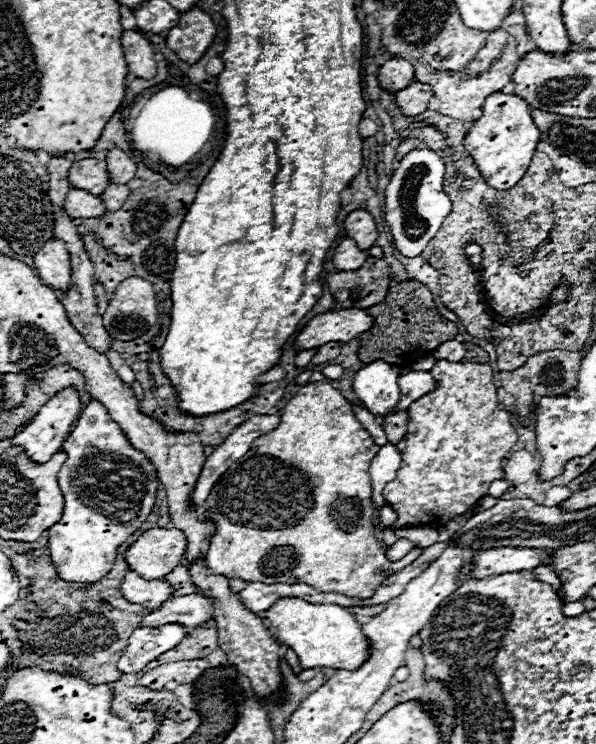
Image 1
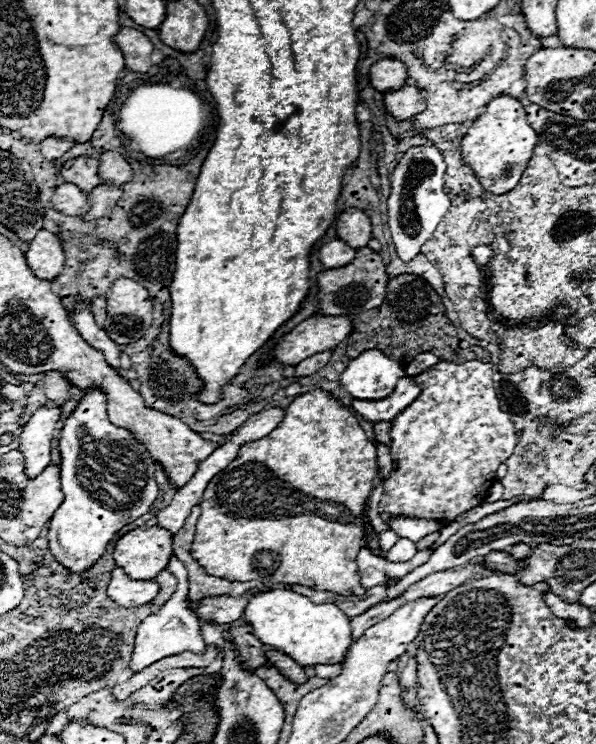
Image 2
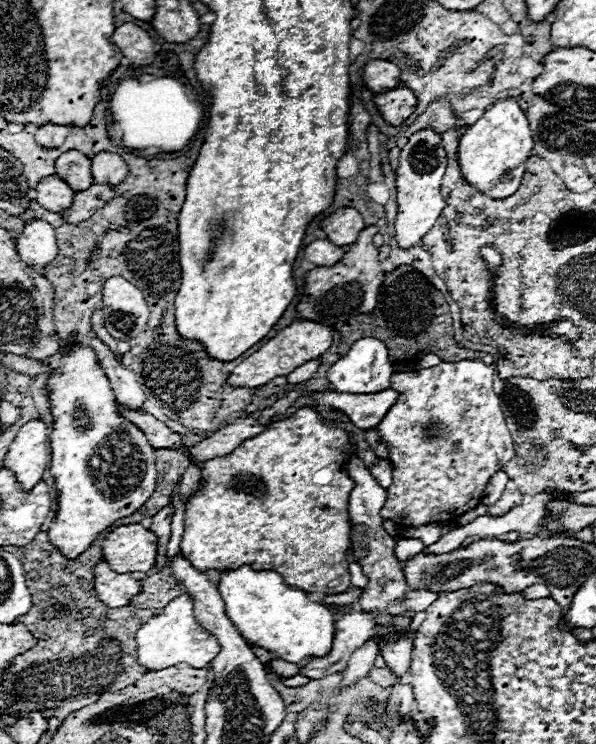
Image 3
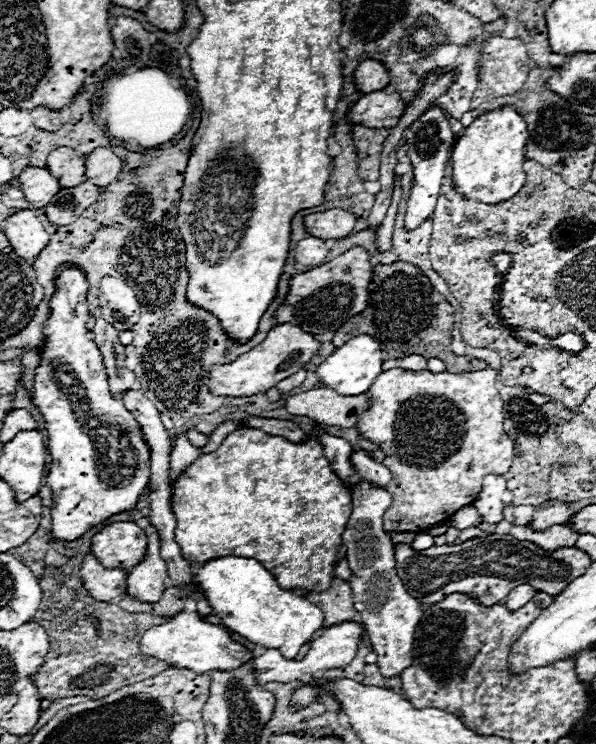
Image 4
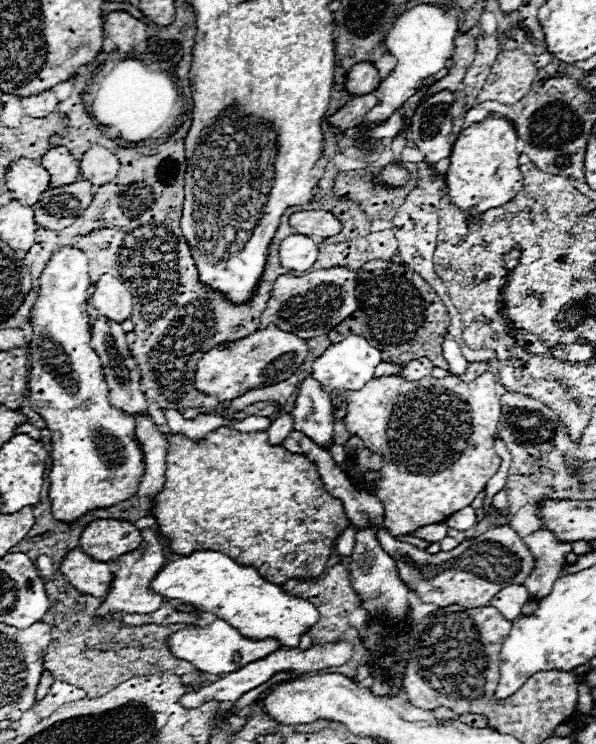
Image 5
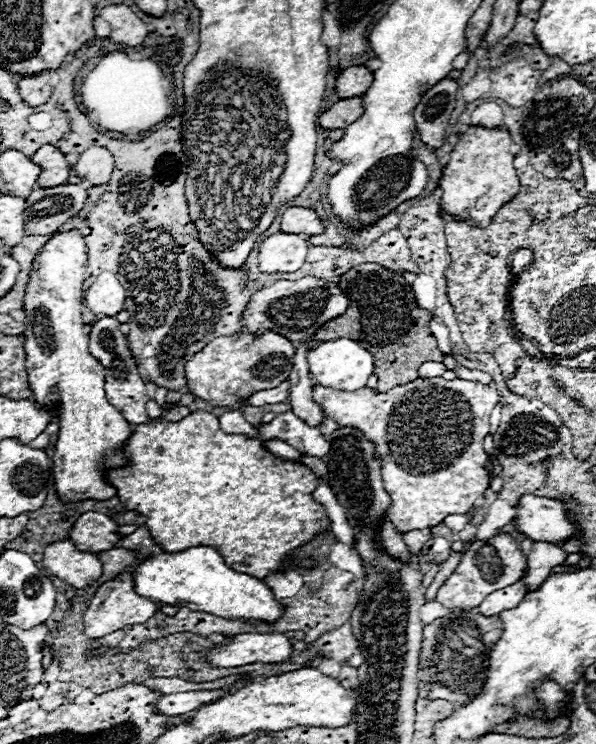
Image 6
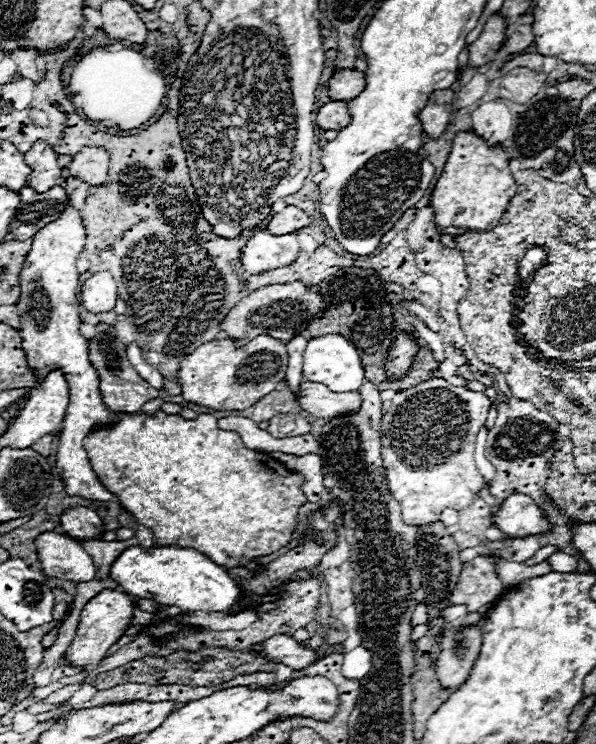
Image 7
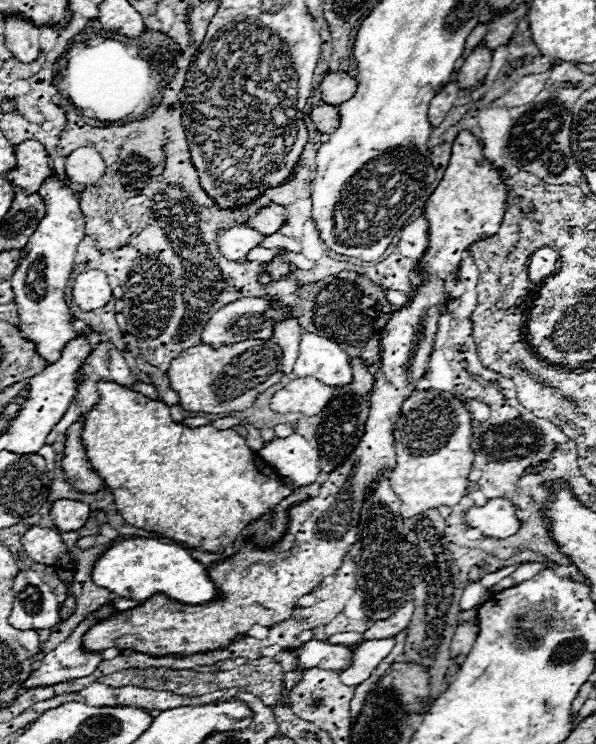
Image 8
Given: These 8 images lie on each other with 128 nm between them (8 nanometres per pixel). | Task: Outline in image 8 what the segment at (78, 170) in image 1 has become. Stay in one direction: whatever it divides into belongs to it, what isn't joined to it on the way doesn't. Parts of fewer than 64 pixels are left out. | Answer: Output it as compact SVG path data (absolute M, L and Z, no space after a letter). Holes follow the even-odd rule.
M28 140L16 146L16 168L6 172L6 180L12 180L14 186L28 194L34 194L52 172L44 146L36 140Z

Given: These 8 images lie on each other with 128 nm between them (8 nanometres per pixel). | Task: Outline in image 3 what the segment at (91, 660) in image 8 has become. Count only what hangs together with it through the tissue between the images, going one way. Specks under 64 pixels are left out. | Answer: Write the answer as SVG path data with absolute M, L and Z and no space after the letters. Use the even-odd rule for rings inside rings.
M164 506L158 514L152 516L152 526L150 530L158 536L158 556L154 568L164 568L166 566L166 544L170 540L170 520L172 520L172 508Z

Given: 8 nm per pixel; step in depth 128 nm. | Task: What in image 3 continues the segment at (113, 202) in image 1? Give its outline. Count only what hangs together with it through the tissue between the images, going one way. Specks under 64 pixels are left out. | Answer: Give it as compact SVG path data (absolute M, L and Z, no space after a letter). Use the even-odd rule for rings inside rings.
M92 184L88 190L80 190L80 192L74 192L72 196L72 204L70 208L66 208L62 214L62 218L66 222L80 222L80 220L86 220L90 218L98 208L102 208L110 198L114 196L114 190L112 186L106 186L106 184Z

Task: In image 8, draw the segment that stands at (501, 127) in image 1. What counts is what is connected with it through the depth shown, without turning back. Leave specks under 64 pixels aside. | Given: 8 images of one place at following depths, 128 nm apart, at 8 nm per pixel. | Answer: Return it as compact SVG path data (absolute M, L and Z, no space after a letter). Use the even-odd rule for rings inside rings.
M466 130L460 132L452 144L452 156L444 178L432 196L428 196L424 208L424 218L428 220L428 246L420 260L420 276L424 282L414 288L400 310L392 312L384 328L380 368L374 374L370 416L364 424L364 436L350 452L348 460L338 464L338 468L328 474L328 480L320 484L318 496L288 508L284 536L270 548L246 542L234 556L216 560L214 566L208 568L208 576L212 576L212 582L220 588L216 600L190 606L156 594L136 608L96 622L82 636L86 652L118 648L120 652L148 652L150 656L190 656L228 648L256 624L270 628L290 618L298 600L342 566L346 552L356 542L360 508L370 488L382 472L396 466L394 426L400 418L402 402L414 394L416 384L426 372L436 340L440 308L452 300L444 288L446 278L458 272L462 256L472 242L494 236L502 224L506 186L500 176L502 172L484 158L478 138Z

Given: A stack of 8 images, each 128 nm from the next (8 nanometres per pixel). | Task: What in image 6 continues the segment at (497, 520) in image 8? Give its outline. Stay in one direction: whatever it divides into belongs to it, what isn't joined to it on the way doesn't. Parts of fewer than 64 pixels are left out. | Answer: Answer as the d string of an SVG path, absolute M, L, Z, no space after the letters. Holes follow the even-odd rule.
M524 494L516 506L516 530L530 540L560 544L570 538L576 528L564 514L560 500Z

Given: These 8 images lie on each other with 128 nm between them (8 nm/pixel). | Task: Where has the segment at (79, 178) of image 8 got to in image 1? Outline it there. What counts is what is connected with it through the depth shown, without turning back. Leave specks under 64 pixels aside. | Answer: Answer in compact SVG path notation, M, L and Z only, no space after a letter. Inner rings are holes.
M114 148L106 154L106 164L108 164L108 178L114 184L126 184L136 176L136 162L120 148Z

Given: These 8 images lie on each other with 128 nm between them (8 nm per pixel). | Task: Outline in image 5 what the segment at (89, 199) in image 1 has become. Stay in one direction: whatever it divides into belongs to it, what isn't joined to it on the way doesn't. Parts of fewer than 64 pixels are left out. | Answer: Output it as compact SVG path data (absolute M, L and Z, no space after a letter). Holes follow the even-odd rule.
M18 158L6 170L6 186L22 204L36 204L40 194L48 190L48 170L28 158Z

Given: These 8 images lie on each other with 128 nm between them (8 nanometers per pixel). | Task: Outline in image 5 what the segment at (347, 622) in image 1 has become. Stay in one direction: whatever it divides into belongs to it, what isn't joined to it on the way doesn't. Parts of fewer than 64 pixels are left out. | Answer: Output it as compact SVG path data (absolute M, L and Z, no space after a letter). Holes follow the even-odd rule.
M196 550L190 556L180 556L162 566L150 588L164 598L216 614L248 638L276 638L286 648L298 648L300 636L318 622L318 610L310 602L282 592L280 586L264 580L256 568L240 566L222 552Z

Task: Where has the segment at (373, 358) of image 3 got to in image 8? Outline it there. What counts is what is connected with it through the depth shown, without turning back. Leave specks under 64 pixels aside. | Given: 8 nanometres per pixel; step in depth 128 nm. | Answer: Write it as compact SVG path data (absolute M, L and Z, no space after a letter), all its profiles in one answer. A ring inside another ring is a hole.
M304 332L300 352L294 364L294 376L312 376L328 386L344 386L352 382L350 356L330 338Z

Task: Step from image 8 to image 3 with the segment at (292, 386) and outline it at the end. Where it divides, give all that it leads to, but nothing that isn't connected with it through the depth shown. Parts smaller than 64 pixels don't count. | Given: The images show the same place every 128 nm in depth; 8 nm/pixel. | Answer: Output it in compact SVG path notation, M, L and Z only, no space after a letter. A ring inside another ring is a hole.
M462 360L452 364L442 362L434 368L412 372L396 372L396 376L392 376L392 390L398 390L400 396L376 426L380 438L388 444L390 464L394 470L388 500L380 512L384 520L392 520L400 526L424 526L432 522L446 524L480 504L482 492L492 474L502 470L504 464L514 458L514 442L506 428L502 400L492 390L494 374L496 364L488 366L480 360Z

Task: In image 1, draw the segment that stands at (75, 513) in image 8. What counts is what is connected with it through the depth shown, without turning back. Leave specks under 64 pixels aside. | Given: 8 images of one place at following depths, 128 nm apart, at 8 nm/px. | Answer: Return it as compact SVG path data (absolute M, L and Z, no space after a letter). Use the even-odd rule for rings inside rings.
M150 528L128 546L124 560L146 580L160 580L184 558L186 536L178 528Z

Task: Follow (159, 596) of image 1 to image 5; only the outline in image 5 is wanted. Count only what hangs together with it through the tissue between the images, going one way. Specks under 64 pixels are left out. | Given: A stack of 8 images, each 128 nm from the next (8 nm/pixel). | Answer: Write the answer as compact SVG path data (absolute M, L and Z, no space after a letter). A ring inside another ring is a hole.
M74 548L62 558L60 572L76 590L96 598L104 598L112 582L110 564L96 562L94 558L86 556L82 548Z

